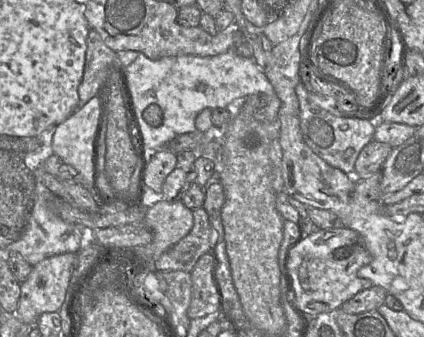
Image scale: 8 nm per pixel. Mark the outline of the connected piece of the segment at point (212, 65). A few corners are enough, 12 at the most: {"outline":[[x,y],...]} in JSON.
{"outline":[[140,53],[126,68],[151,152],[196,131],[202,110],[268,95],[280,100],[252,57],[158,60]]}

